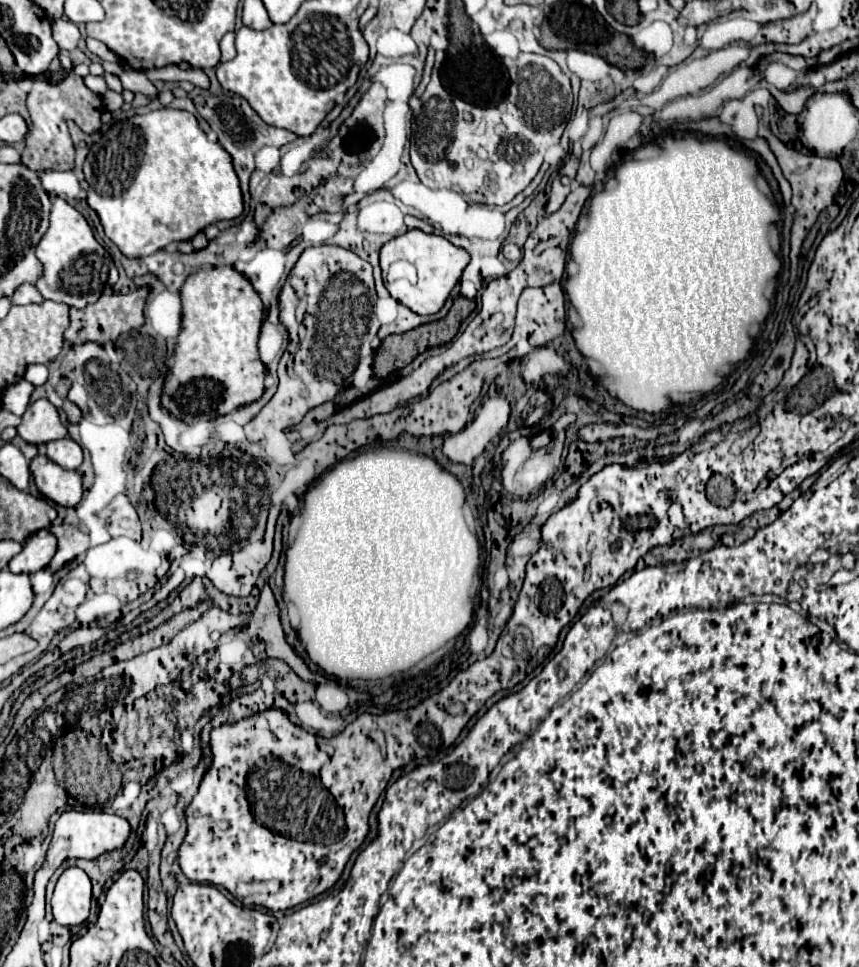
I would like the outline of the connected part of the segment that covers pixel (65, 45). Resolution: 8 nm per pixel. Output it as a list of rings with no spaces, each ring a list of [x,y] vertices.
[[[57,19],[51,23],[51,29],[53,29],[53,39],[57,41],[57,45],[61,49],[75,49],[77,47],[77,41],[79,41],[79,29],[75,23],[67,21],[67,19]]]

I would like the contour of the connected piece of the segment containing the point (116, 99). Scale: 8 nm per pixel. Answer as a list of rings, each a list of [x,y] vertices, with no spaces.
[[[107,89],[105,95],[103,95],[103,103],[105,103],[107,111],[117,111],[123,105],[123,97],[121,97],[121,93],[115,93],[115,91]]]

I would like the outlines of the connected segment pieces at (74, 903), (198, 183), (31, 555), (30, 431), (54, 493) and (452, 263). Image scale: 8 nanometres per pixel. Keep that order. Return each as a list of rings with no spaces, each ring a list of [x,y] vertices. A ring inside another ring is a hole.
[[[69,867],[61,873],[55,883],[51,907],[59,925],[73,927],[87,919],[91,907],[91,881],[83,869]]]
[[[163,107],[145,115],[133,115],[129,119],[115,121],[97,143],[107,143],[107,167],[125,167],[117,179],[117,193],[107,201],[101,199],[99,203],[91,203],[91,207],[99,213],[105,235],[121,249],[125,257],[147,257],[173,241],[193,239],[195,233],[203,231],[215,221],[235,219],[243,213],[243,195],[229,153],[219,143],[207,139],[195,115],[189,111]]]
[[[41,529],[23,545],[21,553],[17,553],[9,561],[9,571],[31,575],[31,573],[47,567],[47,563],[55,555],[55,551],[57,551],[55,535],[47,529]]]
[[[37,399],[27,407],[17,433],[23,441],[33,445],[67,437],[67,429],[59,419],[59,411],[47,399]]]
[[[37,455],[31,459],[29,469],[33,473],[37,489],[57,505],[75,507],[81,501],[81,475],[77,471],[67,471],[47,459],[45,455]]]
[[[409,229],[407,233],[391,239],[381,249],[381,269],[383,269],[383,281],[389,293],[409,307],[417,315],[433,315],[437,313],[445,299],[449,297],[451,289],[457,285],[463,269],[469,263],[469,253],[463,247],[457,247],[449,243],[445,237],[429,235],[419,229]],[[397,263],[409,263],[413,267],[413,277],[405,279],[403,269],[395,267]]]

